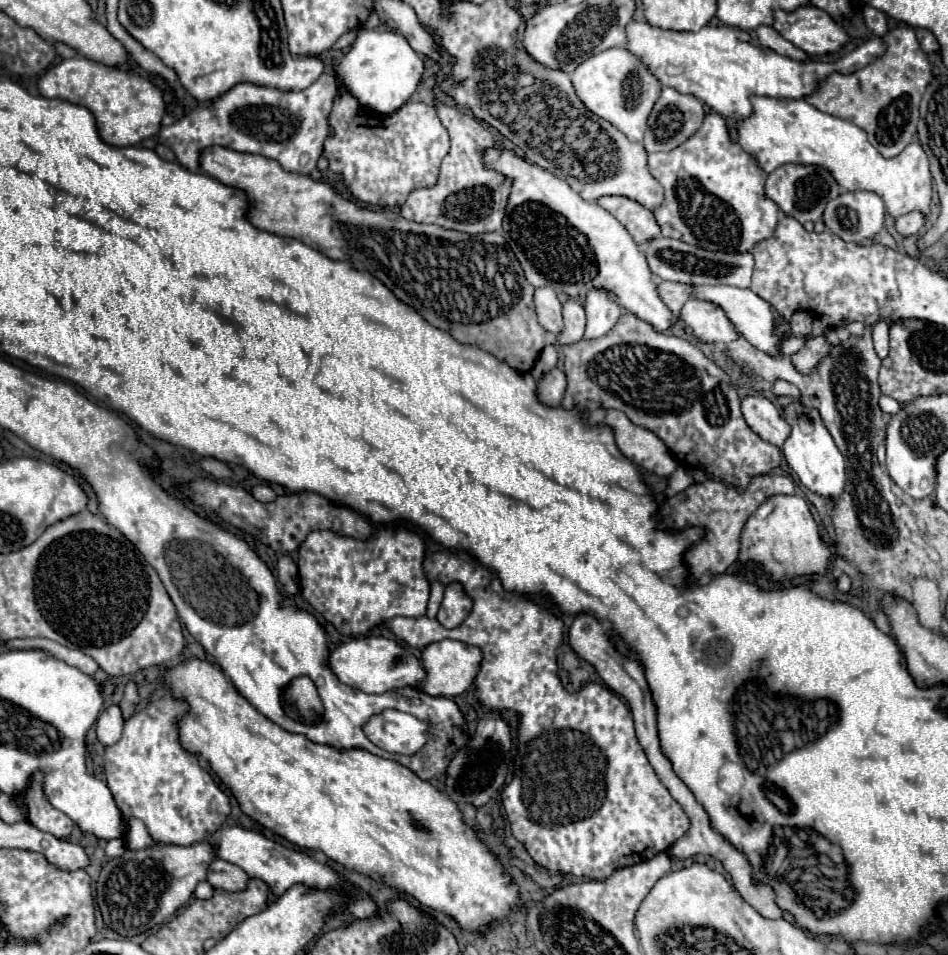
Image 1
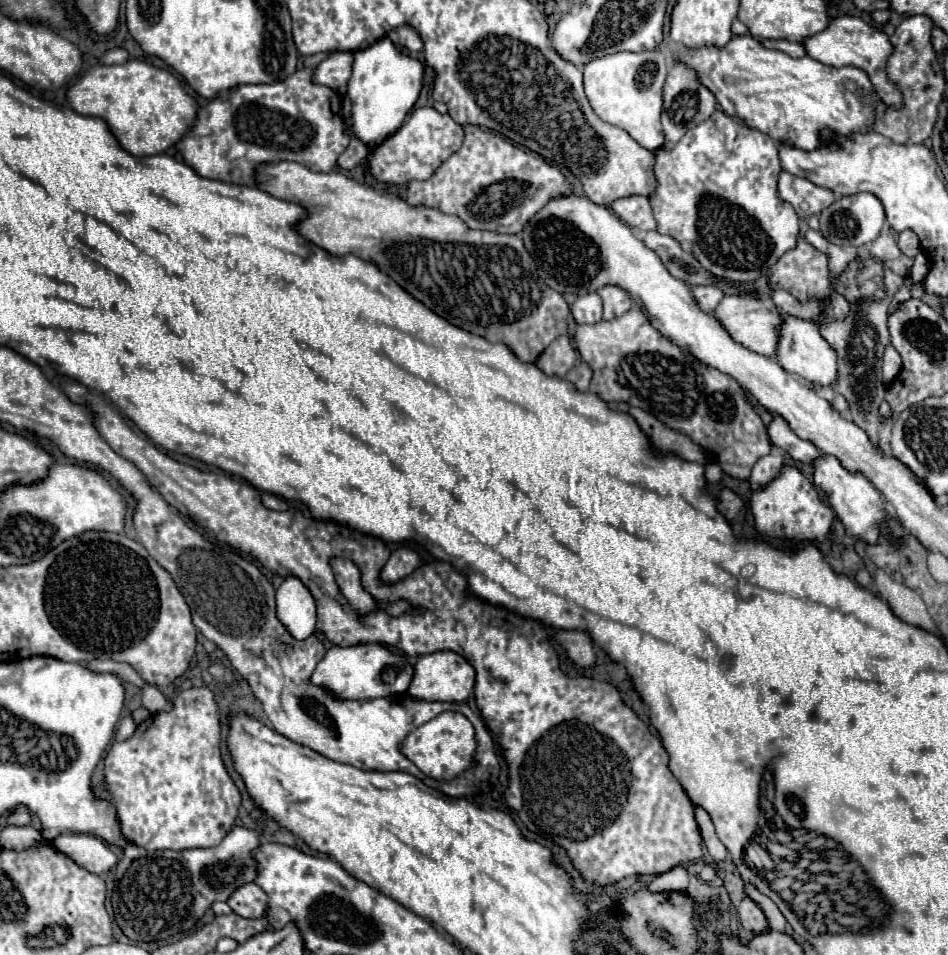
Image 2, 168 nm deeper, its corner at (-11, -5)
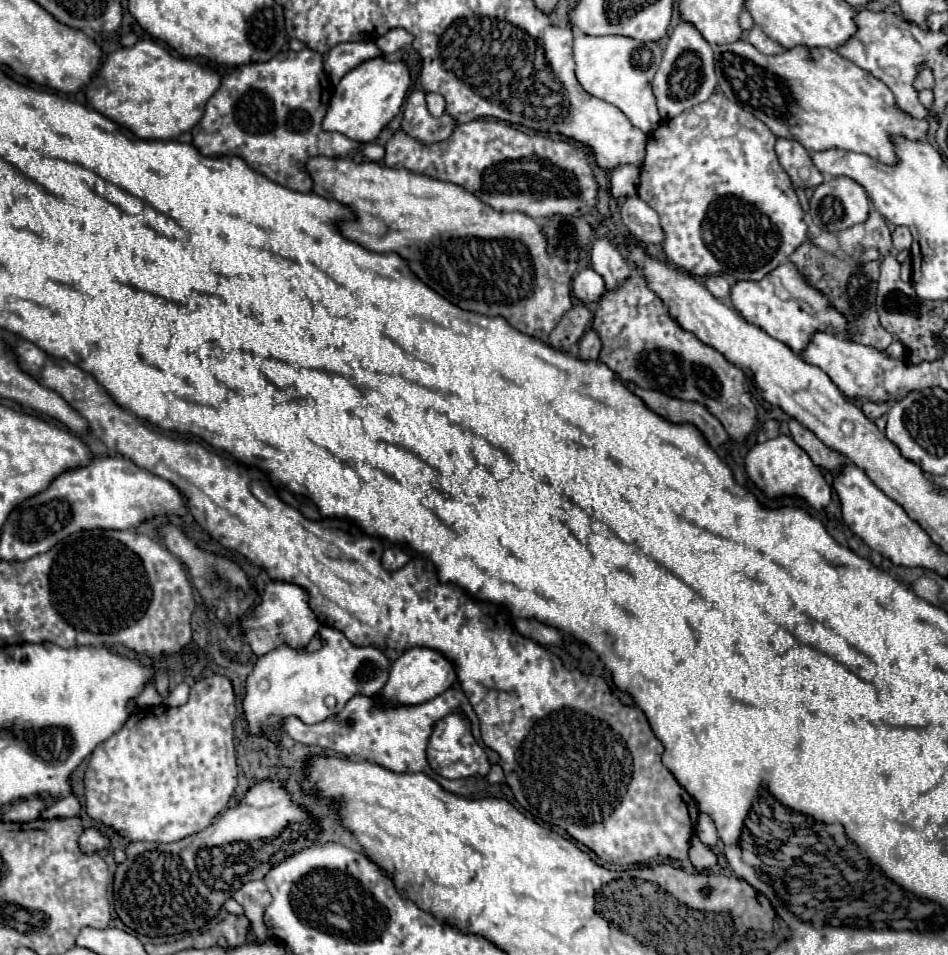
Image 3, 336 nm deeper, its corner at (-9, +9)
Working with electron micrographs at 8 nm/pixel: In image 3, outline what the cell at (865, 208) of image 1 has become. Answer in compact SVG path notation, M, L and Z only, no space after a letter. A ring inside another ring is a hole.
M838 176L816 186L810 198L812 222L828 232L840 232L854 224L866 222L870 198L852 178Z

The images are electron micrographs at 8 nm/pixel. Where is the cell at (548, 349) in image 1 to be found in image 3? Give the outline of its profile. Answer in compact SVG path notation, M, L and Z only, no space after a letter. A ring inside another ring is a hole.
M576 302L564 316L562 320L556 324L556 328L552 330L550 338L548 338L548 344L558 348L558 350L572 350L578 340L582 338L582 334L586 332L588 324L592 320L592 312L586 304L582 302Z

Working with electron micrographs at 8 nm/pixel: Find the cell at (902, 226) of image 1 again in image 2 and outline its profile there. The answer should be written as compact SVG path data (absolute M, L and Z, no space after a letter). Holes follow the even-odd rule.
M904 230L898 234L898 246L906 256L916 256L920 252L920 240L912 230Z

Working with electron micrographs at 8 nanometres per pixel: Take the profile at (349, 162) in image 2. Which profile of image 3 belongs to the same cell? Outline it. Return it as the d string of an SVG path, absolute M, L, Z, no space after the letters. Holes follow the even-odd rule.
M375 142L360 145L361 151L370 161L379 162L385 156L385 148Z

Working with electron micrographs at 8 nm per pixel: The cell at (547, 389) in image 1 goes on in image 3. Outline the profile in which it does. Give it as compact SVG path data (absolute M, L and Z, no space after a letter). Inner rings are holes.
M590 328L590 330L582 336L582 340L580 340L580 344L578 344L578 358L582 358L582 360L596 360L598 354L600 354L600 338L598 338L598 334Z

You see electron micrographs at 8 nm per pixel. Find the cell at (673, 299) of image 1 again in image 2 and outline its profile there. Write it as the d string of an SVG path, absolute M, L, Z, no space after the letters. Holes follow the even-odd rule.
M696 286L692 288L692 296L702 312L712 312L720 304L724 292L718 286Z

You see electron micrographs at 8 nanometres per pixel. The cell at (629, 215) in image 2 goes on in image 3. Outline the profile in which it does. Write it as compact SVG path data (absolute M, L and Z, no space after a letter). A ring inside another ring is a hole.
M616 166L610 176L612 176L612 196L620 198L620 196L632 196L638 192L638 174L640 168L638 166Z

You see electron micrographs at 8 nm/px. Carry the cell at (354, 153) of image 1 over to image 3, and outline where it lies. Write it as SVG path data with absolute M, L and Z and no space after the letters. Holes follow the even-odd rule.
M414 90L408 96L402 130L422 144L442 142L454 132L456 122L448 114L442 114L440 118L430 116L424 98L426 98L426 94L422 90Z

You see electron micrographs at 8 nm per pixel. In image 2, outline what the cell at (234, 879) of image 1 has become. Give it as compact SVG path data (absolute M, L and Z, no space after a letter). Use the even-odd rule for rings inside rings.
M254 882L242 884L228 898L228 906L244 918L258 918L258 916L264 914L264 908L268 906L268 896Z

